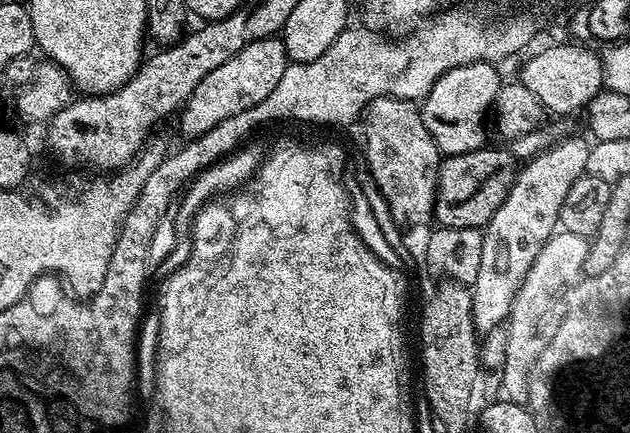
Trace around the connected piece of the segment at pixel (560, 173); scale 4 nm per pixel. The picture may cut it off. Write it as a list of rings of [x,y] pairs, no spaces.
[[[564,138],[534,156],[518,171],[503,206],[499,206],[489,223],[484,225],[483,258],[479,258],[479,274],[471,285],[473,321],[477,323],[478,329],[497,328],[500,324],[502,327],[508,321],[513,298],[521,288],[522,280],[541,253],[542,246],[558,227],[561,207],[571,186],[586,175],[589,150],[588,143]]]

